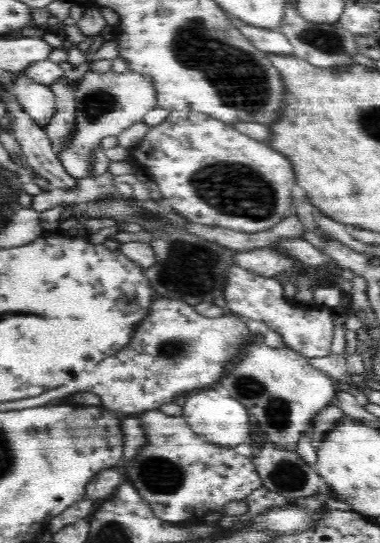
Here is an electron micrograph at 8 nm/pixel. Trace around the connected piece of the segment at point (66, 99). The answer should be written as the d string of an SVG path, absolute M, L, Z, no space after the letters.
M65 77L49 86L55 93L57 106L55 114L44 126L44 130L50 136L54 146L60 147L60 149L69 144L69 141L73 138L71 135L75 130L77 112L76 100L74 99L75 87L76 84L68 83Z

